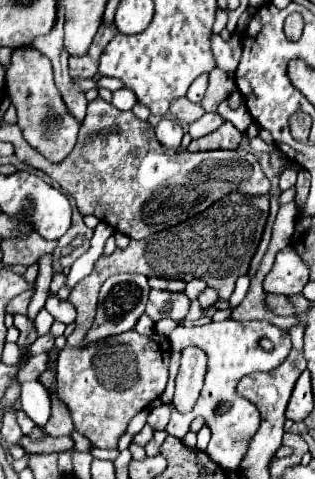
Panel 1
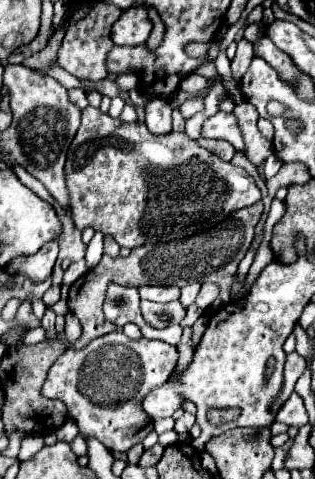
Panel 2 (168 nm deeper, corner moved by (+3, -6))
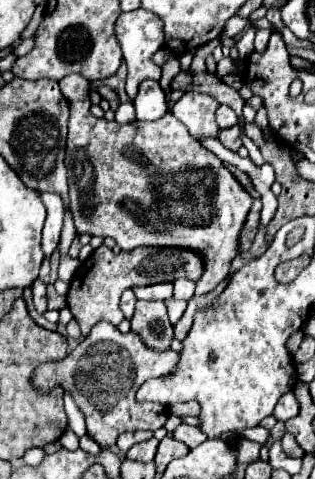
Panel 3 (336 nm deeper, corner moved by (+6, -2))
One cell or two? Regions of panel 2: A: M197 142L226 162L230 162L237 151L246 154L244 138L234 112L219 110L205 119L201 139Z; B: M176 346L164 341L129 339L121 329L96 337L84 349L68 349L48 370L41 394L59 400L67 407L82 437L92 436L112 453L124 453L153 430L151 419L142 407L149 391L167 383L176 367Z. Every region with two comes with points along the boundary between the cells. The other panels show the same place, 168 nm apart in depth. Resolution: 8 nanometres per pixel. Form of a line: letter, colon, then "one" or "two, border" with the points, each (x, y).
A: two, border (201, 138), (225, 139), (237, 150)
B: one

